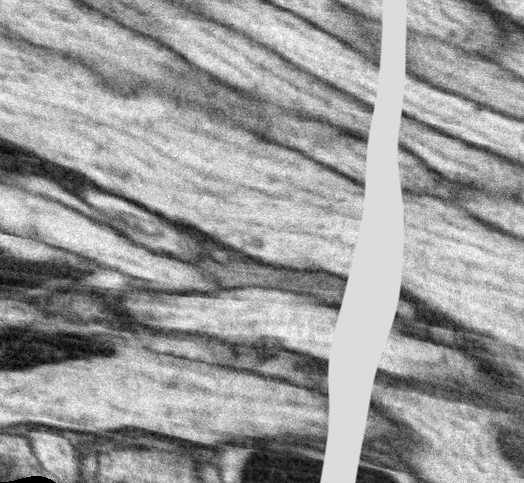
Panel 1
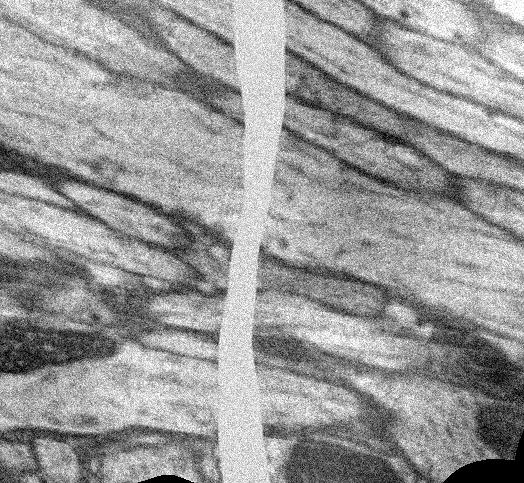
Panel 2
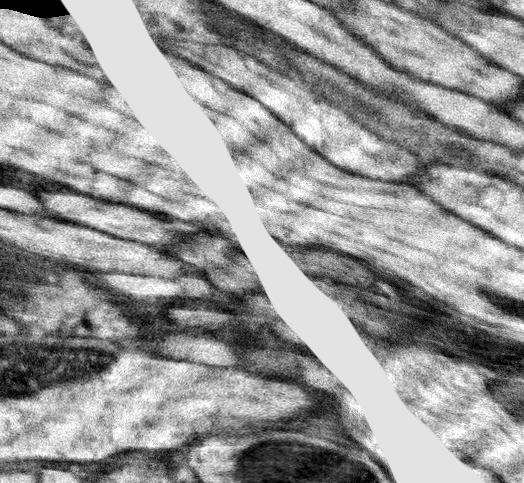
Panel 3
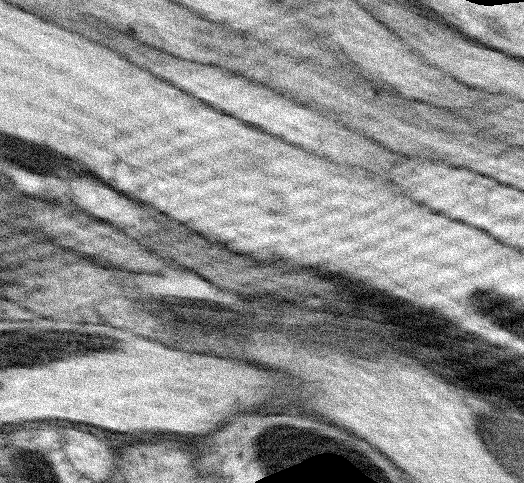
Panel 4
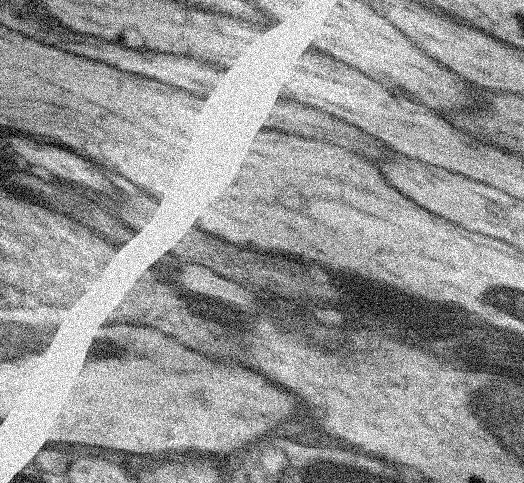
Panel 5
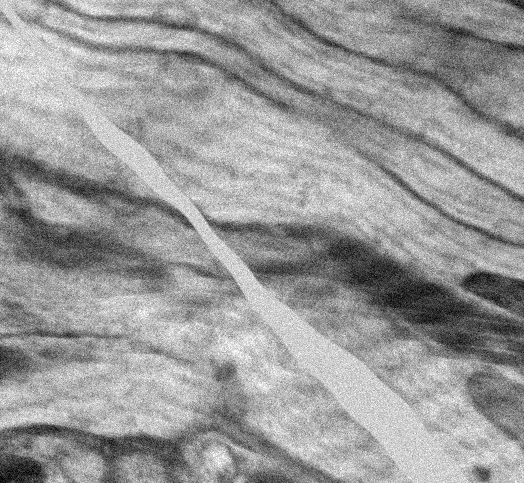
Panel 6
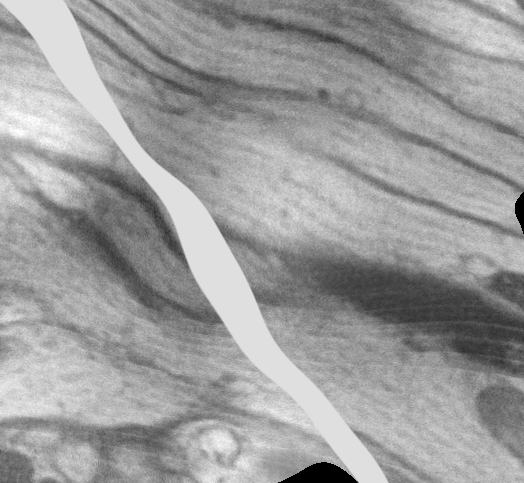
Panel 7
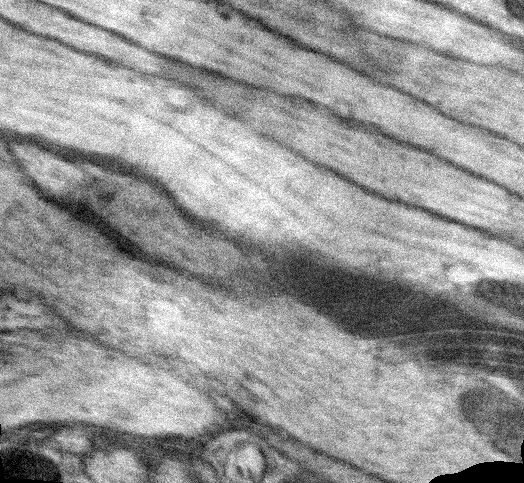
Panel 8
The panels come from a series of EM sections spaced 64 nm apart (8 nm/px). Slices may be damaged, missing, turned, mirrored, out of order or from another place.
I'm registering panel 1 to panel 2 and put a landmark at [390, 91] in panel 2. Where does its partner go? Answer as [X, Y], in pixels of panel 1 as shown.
[353, 80]

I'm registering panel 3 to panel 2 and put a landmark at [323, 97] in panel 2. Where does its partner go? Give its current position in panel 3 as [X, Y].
[317, 88]

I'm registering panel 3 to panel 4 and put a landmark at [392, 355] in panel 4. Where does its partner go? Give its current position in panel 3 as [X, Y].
[407, 334]

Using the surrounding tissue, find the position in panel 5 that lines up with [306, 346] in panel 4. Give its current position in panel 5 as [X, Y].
[336, 369]

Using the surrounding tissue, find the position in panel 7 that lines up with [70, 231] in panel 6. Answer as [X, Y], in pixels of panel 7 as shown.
[80, 218]

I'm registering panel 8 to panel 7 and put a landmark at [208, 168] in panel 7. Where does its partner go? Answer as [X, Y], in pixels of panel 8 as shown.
[210, 172]

